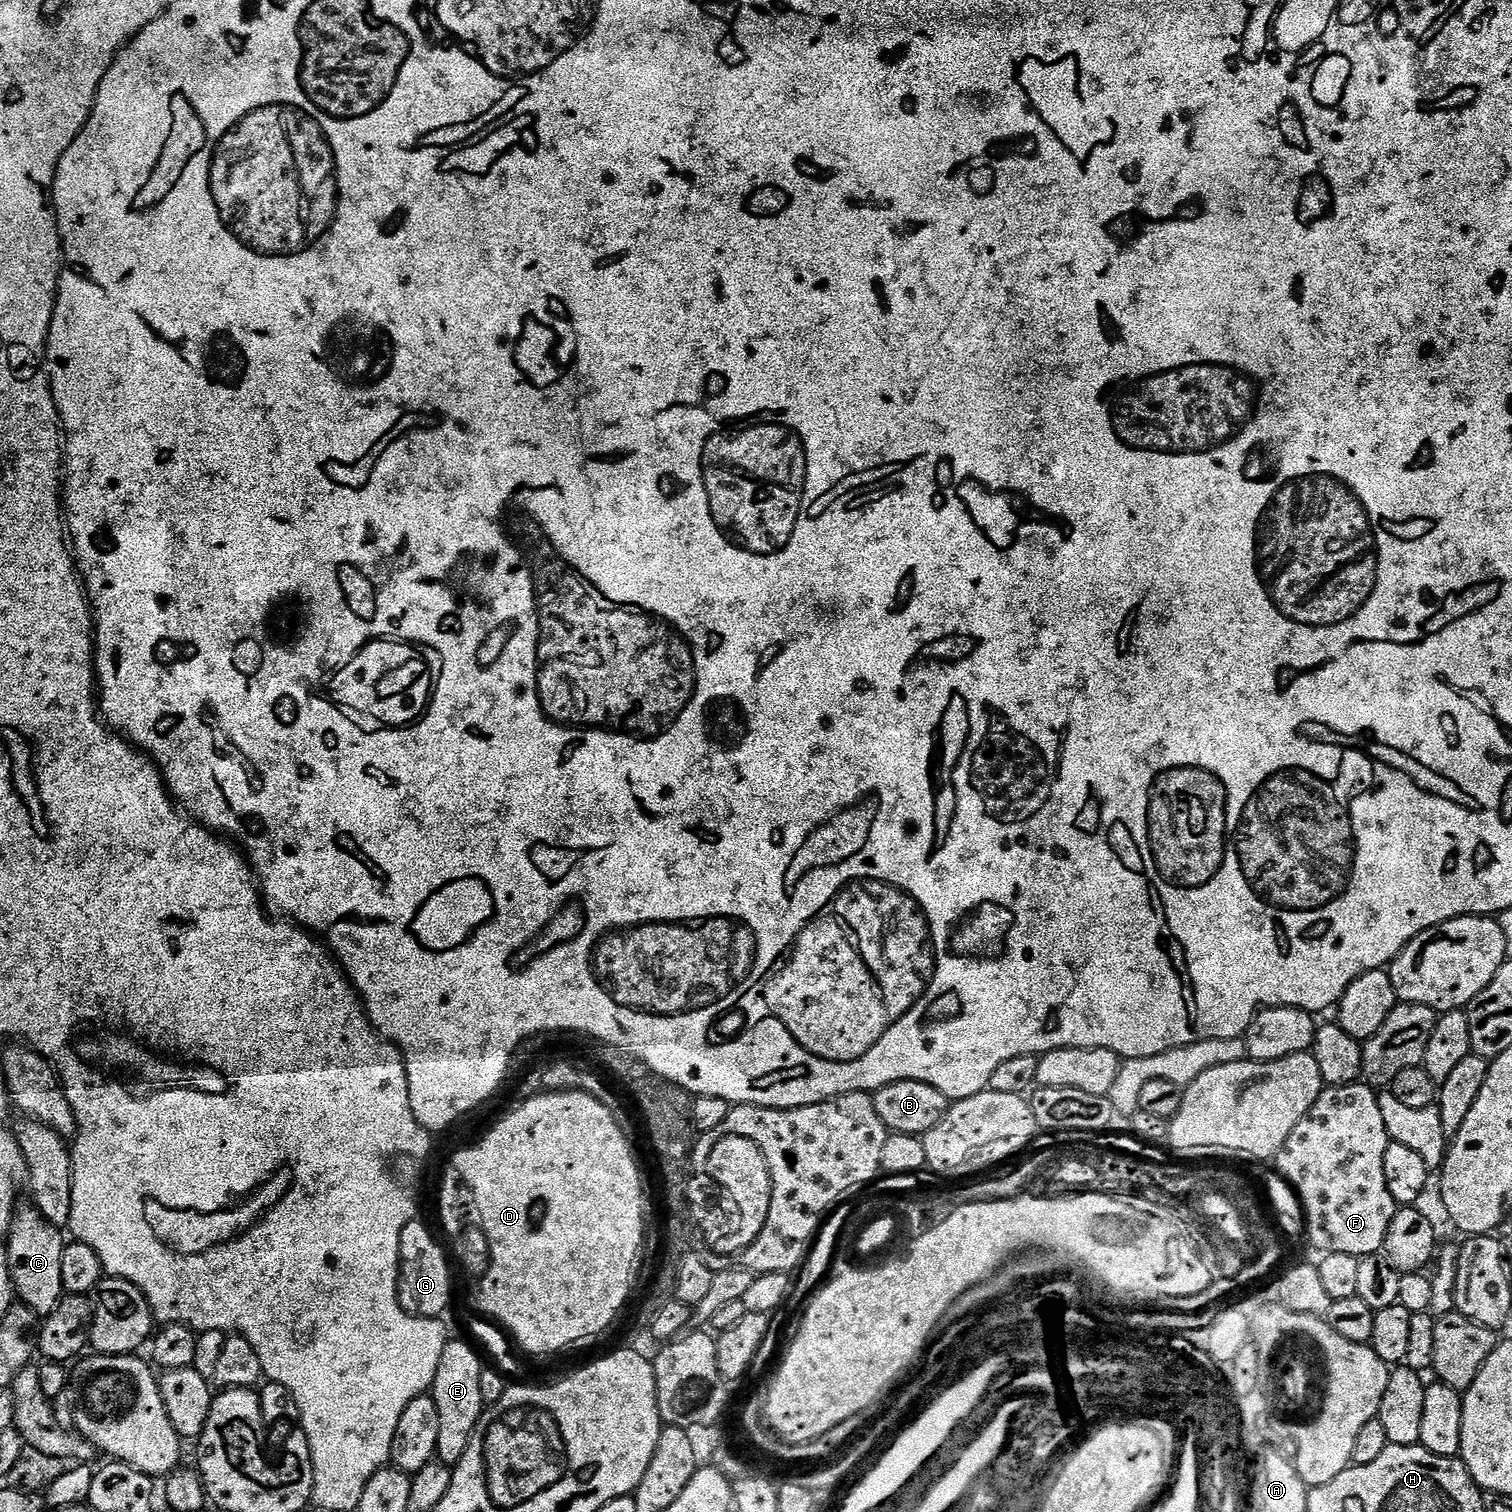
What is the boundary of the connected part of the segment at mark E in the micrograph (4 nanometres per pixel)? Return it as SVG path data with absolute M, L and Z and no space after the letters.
M449 1339L442 1350L442 1358L438 1362L438 1374L434 1374L434 1382L430 1389L434 1406L438 1408L436 1455L442 1464L454 1466L470 1446L470 1438L486 1407L482 1402L481 1371L482 1363L480 1364L479 1354L466 1341Z

